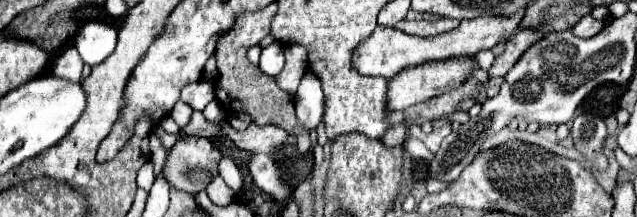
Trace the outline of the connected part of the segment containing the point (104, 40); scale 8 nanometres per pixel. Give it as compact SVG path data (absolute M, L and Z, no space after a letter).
M88 20L80 26L76 34L76 48L82 60L90 66L104 62L116 48L118 30L102 24L100 20Z

